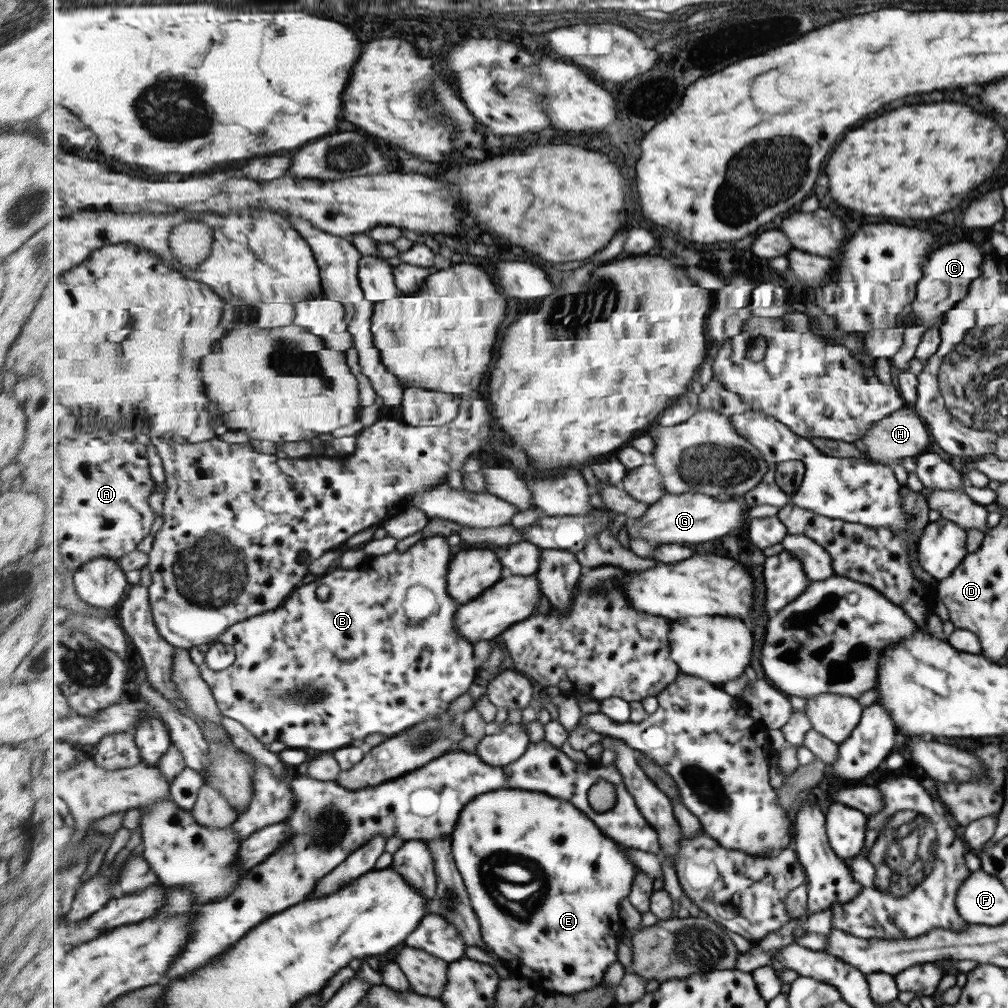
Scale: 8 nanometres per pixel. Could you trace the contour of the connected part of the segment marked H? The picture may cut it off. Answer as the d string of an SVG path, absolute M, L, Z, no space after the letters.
M902 407L889 416L877 420L856 444L870 462L893 466L899 464L901 458L916 457L926 452L927 444L929 444L929 433L923 421L912 408Z

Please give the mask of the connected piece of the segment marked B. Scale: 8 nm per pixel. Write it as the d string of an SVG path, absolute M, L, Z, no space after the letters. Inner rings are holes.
M438 535L421 539L402 553L395 549L386 555L368 556L354 569L335 569L318 578L311 578L306 583L307 586L305 584L299 586L299 590L295 590L295 594L291 594L291 598L279 610L275 610L271 614L263 614L259 618L251 618L239 626L233 626L231 630L227 630L227 634L221 634L223 638L219 636L217 642L211 641L201 646L195 646L190 649L191 658L199 667L201 676L213 690L221 714L241 722L242 726L245 726L256 738L259 738L260 742L267 746L271 742L282 741L288 748L307 749L310 752L311 750L335 752L335 750L351 746L353 740L364 740L371 734L383 734L386 738L399 737L399 734L405 733L411 727L417 727L420 723L449 712L452 702L468 692L478 676L479 667L473 658L473 643L467 637L463 637L455 625L457 610L461 604L451 597L447 586L447 574L449 574L453 558L453 550L447 544L447 537ZM319 586L329 588L326 600L321 600L321 596L317 592ZM221 642L234 647L235 661L226 669L211 670L205 664L207 650L216 648L221 645Z

